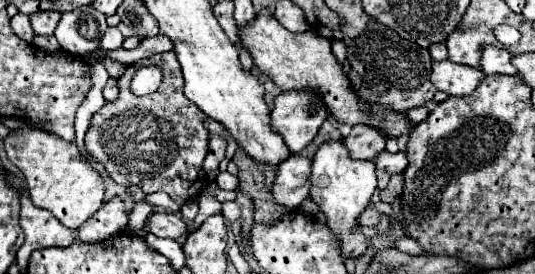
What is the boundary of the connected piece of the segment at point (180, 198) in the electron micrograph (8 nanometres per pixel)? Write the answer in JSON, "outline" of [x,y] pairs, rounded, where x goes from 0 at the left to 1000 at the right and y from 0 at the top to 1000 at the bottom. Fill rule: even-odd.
{"outline":[[[327,186],[297,193],[267,230],[237,245],[234,274],[219,288],[222,361],[196,376],[170,434],[159,493],[163,551],[185,588],[204,646],[222,675],[256,675],[271,712],[308,697],[327,741],[342,748],[376,712],[387,682],[379,580],[387,566],[391,478],[379,464],[383,412],[342,347],[342,274]],[[293,237],[305,259],[301,318],[271,354],[245,339],[241,303],[260,245]]]}

